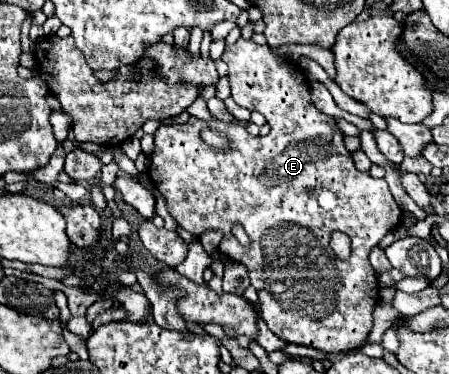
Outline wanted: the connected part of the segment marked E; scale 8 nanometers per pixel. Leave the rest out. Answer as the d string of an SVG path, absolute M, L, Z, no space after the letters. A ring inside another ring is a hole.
M242 38L224 50L222 60L228 64L234 102L264 114L272 134L250 136L246 126L240 126L236 120L224 122L214 116L206 120L206 124L196 116L190 116L184 124L162 124L154 134L156 144L148 174L156 190L164 196L166 210L184 230L194 236L202 236L206 230L224 234L218 246L220 254L248 266L250 282L258 292L260 316L280 340L312 346L322 352L350 352L366 340L372 328L372 308L378 302L378 280L368 262L368 254L382 236L398 226L402 208L396 204L384 178L376 180L356 170L344 146L342 130L312 104L308 82L292 62L278 60L268 44L258 46ZM204 126L226 132L232 140L232 148L222 152L206 146L200 138L200 128ZM236 224L244 226L246 234L254 240L248 248L236 242L232 234L232 226ZM334 230L350 236L350 262L342 262L334 256L328 244Z

